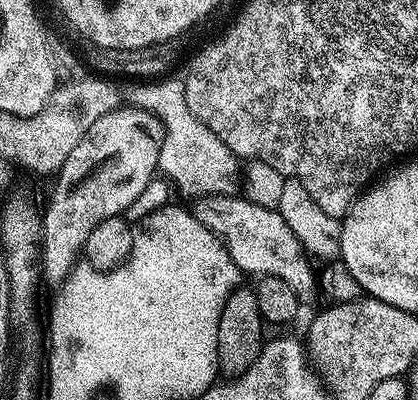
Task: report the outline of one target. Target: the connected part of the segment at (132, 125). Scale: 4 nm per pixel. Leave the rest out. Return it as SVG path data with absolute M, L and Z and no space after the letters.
M122 105L116 110L107 112L107 116L99 116L91 128L87 128L87 136L75 144L71 156L63 160L60 170L55 175L57 183L53 186L53 195L49 198L49 207L43 210L43 243L41 262L46 279L64 279L73 269L82 253L87 236L91 236L91 228L108 218L115 218L126 213L125 209L144 192L158 173L160 164L160 148L163 144L165 127L159 117L139 107Z

